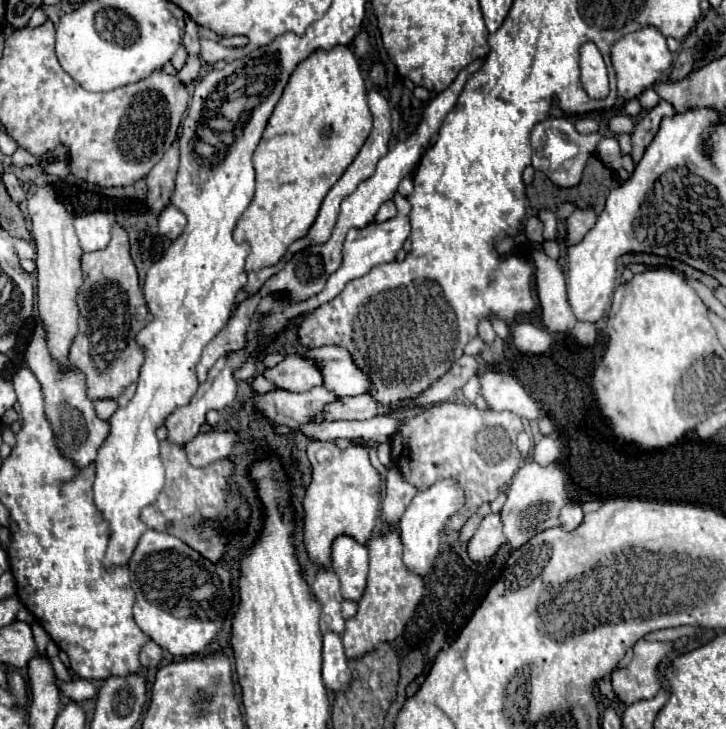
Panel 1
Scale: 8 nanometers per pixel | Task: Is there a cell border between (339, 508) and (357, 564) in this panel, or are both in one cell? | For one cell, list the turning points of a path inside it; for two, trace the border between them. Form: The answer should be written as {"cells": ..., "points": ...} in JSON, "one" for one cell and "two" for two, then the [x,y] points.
{"cells":"two","points":[[331,567],[331,547],[334,543],[334,540],[338,536],[353,536],[358,542],[360,542],[360,544],[367,545]]}

